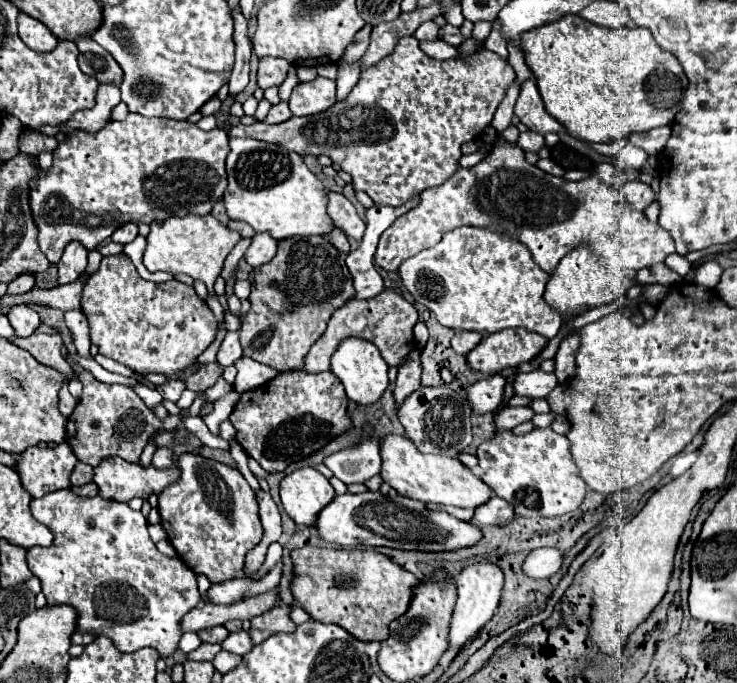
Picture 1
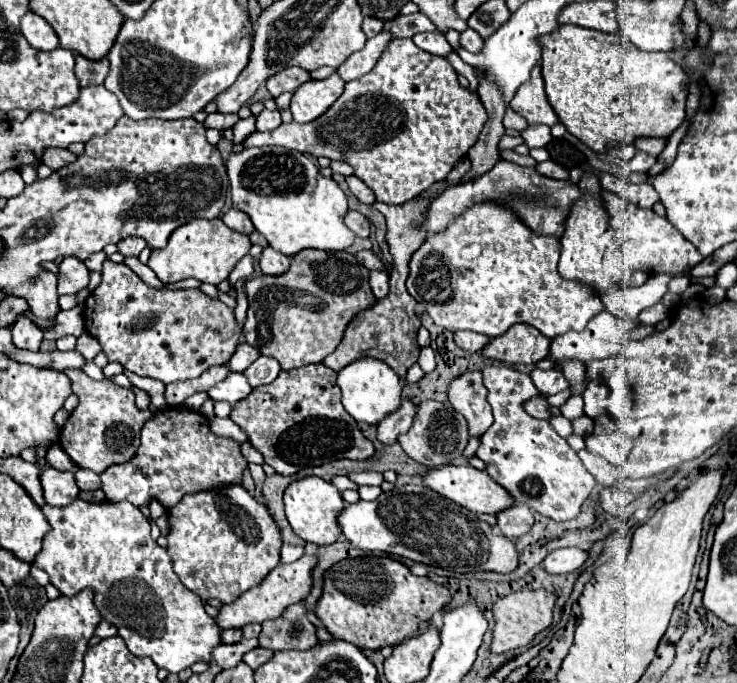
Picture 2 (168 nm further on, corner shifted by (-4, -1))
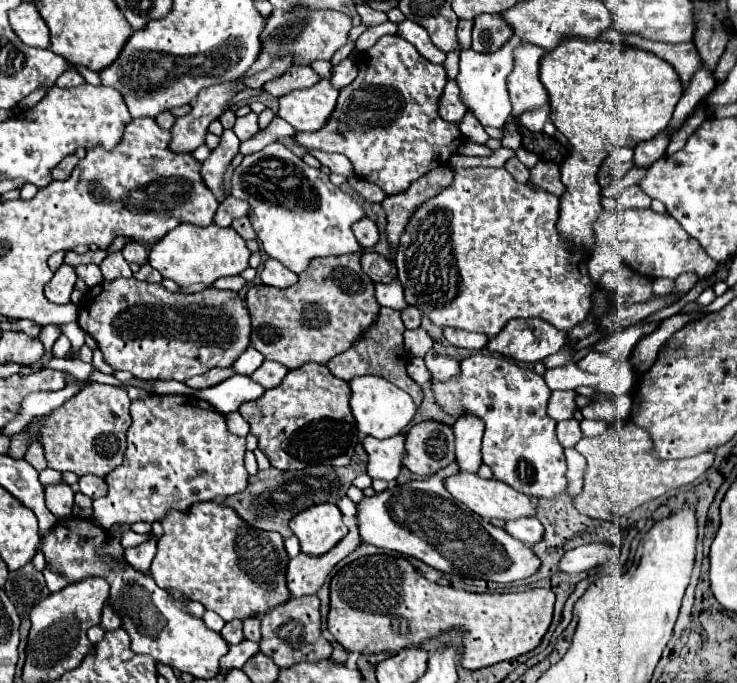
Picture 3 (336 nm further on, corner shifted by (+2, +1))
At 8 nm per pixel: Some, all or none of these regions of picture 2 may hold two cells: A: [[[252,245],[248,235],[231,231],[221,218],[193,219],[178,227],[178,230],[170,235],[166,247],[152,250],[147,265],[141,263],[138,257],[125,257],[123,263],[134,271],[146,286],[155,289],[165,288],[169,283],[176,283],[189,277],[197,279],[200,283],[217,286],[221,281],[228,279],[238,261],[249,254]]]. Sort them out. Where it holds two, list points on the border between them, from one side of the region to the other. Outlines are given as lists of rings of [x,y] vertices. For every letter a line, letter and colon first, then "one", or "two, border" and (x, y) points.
A: two, border (147, 263), (147, 266), (164, 286)

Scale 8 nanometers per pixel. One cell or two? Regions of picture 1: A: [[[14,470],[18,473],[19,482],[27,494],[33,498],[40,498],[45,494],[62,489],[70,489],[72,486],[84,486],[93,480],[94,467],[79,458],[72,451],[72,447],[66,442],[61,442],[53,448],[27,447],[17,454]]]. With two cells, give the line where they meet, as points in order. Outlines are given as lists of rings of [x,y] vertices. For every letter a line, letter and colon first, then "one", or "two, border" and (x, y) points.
A: two, border (78, 460), (69, 473), (68, 479), (71, 485)

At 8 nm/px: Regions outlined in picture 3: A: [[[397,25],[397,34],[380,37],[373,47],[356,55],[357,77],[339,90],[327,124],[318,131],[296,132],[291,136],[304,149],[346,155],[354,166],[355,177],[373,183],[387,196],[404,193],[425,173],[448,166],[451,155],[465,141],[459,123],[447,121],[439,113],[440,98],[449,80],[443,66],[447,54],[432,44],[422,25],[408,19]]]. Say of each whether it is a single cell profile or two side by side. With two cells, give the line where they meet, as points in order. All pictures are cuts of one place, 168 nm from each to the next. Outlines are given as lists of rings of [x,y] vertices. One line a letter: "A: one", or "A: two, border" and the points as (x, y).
A: two, border (396, 34), (407, 40), (422, 56), (432, 63), (442, 64)

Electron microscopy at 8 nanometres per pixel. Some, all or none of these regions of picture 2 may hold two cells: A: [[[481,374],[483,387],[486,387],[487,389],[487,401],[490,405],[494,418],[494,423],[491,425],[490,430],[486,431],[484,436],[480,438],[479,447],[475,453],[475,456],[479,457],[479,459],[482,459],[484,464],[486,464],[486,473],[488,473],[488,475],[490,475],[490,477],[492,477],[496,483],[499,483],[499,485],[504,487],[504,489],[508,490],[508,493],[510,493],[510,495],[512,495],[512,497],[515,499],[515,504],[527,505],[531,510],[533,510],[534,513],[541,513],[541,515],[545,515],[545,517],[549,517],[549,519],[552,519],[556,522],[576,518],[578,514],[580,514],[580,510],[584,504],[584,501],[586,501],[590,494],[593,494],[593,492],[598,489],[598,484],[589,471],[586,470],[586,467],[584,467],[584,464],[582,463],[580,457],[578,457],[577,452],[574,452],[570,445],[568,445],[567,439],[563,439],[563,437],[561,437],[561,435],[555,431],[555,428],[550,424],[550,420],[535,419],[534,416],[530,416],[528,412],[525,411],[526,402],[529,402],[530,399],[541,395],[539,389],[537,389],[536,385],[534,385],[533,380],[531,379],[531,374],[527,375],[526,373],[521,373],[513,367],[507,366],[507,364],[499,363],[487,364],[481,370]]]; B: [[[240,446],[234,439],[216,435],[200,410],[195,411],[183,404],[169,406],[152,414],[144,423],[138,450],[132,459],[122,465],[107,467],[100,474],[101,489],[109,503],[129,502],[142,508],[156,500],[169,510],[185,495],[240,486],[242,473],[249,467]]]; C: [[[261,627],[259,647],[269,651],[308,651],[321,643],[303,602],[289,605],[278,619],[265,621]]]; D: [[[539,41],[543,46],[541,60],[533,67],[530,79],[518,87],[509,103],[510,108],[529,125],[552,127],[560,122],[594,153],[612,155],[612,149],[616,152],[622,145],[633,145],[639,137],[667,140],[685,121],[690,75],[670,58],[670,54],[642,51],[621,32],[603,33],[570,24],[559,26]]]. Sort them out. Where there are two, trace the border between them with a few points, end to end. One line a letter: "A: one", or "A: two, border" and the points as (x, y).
A: one
B: one
C: one
D: two, border (539, 63), (547, 101), (559, 121)

